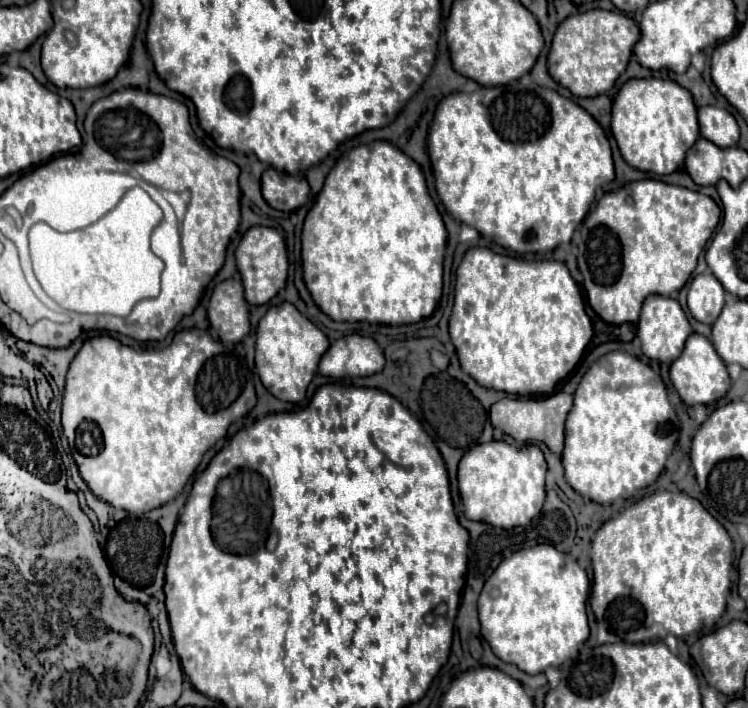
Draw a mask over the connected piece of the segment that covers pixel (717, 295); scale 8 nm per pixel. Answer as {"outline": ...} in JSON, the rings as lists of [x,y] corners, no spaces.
{"outline":[[[710,272],[694,276],[688,290],[690,314],[702,324],[712,324],[720,316],[722,306],[724,306],[722,284]]]}

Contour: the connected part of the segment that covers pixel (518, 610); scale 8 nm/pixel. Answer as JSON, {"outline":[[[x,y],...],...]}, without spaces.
{"outline":[[[538,544],[534,548],[520,550],[510,558],[506,558],[504,562],[500,562],[500,566],[484,584],[484,590],[478,598],[482,636],[500,660],[516,664],[526,674],[534,676],[550,666],[558,668],[568,658],[576,658],[580,646],[586,642],[590,634],[586,618],[588,594],[590,594],[588,576],[570,554],[558,552],[554,546],[548,544]]]}

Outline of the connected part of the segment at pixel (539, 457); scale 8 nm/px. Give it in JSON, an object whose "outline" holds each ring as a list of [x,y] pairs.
{"outline":[[[508,442],[478,444],[458,464],[458,488],[468,520],[484,522],[496,528],[516,528],[528,524],[540,514],[544,504],[546,460],[538,446],[516,448]]]}

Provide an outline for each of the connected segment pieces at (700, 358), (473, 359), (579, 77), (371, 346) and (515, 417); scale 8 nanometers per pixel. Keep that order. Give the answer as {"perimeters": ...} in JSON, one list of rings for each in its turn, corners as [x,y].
{"perimeters":[[[[690,334],[688,336],[684,352],[670,366],[670,380],[672,380],[674,388],[678,390],[682,402],[686,406],[716,402],[730,388],[730,376],[726,372],[726,366],[722,362],[722,358],[716,354],[712,342],[708,338],[704,338],[704,336],[700,336],[700,334]]],[[[470,248],[456,270],[450,340],[452,332],[460,368],[480,386],[506,394],[550,394],[582,358],[592,338],[592,324],[584,310],[582,294],[562,262],[528,262],[494,254],[488,248]]],[[[588,10],[576,16],[568,16],[556,30],[552,48],[548,54],[550,76],[568,88],[574,96],[594,98],[610,92],[616,78],[626,70],[632,46],[640,38],[640,28],[632,18],[622,12]]],[[[358,334],[336,340],[322,356],[318,372],[324,376],[372,376],[384,368],[384,354],[376,340]]],[[[556,392],[546,398],[502,398],[490,406],[490,424],[512,436],[516,442],[544,442],[554,454],[562,454],[564,448],[564,422],[572,408],[572,394]]]]}

